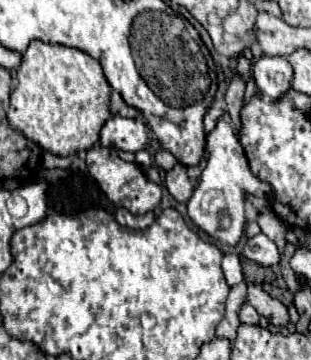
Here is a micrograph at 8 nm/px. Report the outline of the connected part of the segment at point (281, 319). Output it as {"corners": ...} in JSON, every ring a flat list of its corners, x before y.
{"corners":[[248,283,248,303,264,317,270,319,272,325,290,325,290,319,288,319,288,309,278,301,278,299,272,299,260,285,254,285,254,283]]}

